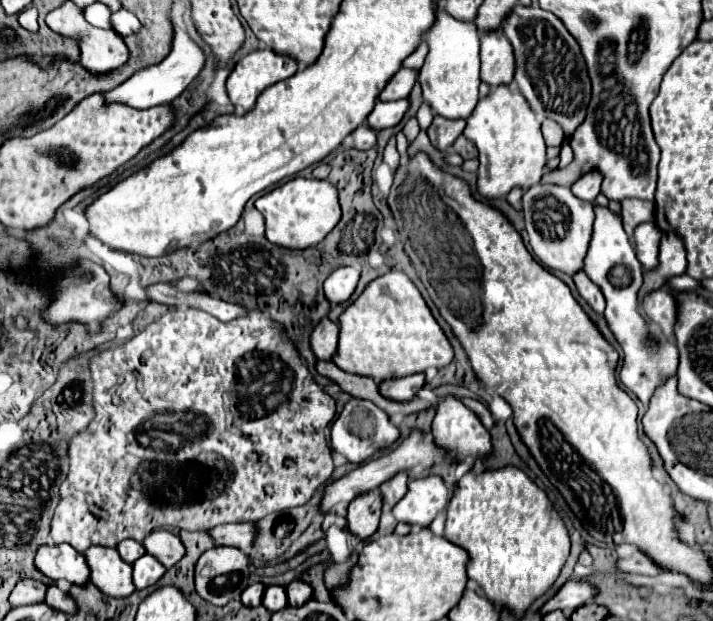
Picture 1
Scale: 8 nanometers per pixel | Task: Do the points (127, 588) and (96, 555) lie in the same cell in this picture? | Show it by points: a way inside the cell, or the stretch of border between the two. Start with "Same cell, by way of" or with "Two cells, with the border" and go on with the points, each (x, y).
Same cell, by way of (120, 592)

